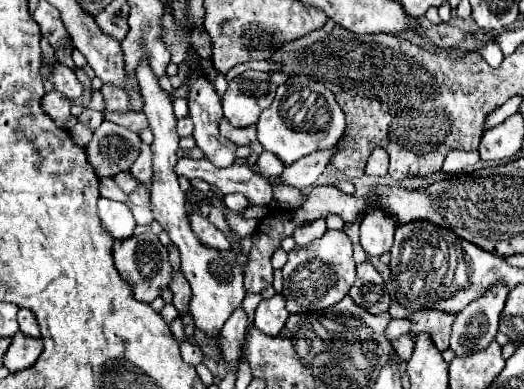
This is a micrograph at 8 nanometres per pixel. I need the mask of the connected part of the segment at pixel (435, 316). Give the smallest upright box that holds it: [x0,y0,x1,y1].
[409,310,457,352]

